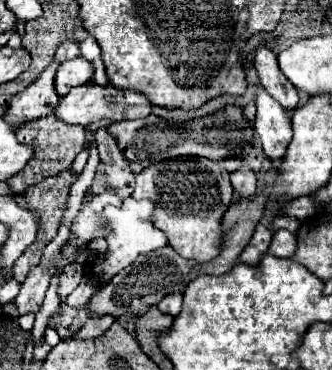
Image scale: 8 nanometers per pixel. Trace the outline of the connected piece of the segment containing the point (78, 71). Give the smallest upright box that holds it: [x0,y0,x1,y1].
[55,56,93,98]

